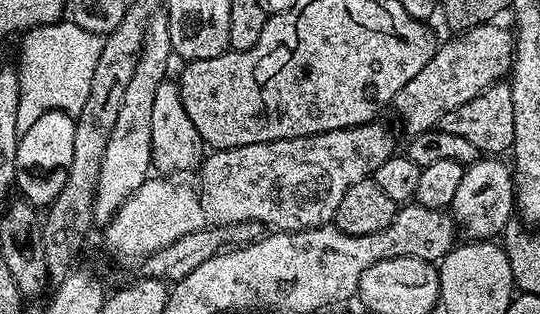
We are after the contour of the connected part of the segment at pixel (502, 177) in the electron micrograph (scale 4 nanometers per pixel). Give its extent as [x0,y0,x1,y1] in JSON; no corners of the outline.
[451,158,515,242]

